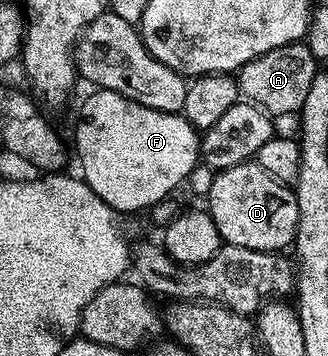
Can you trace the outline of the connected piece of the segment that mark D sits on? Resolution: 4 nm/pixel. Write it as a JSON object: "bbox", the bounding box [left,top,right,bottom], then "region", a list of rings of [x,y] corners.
{"bbox":[206,162,298,252],"region":[[[255,162],[221,168],[216,172],[214,186],[206,189],[208,204],[206,210],[212,216],[214,226],[218,226],[218,234],[224,244],[234,246],[246,246],[250,250],[262,250],[263,252],[275,252],[284,250],[284,247],[291,245],[296,238],[296,227],[298,226],[298,202],[296,193],[287,184],[280,183],[262,166]]]}

